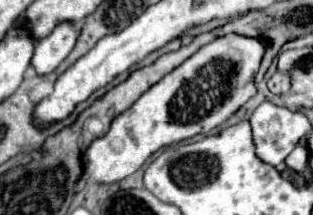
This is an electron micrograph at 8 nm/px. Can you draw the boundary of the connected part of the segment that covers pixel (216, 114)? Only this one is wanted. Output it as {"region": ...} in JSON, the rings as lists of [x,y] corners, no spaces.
{"region":[[[227,33],[215,37],[211,43],[203,45],[197,53],[185,59],[177,69],[157,81],[151,89],[147,89],[125,113],[115,117],[107,135],[95,139],[83,155],[83,177],[77,183],[77,191],[91,183],[115,183],[129,175],[133,175],[155,151],[161,147],[179,143],[197,133],[209,133],[217,125],[225,123],[241,105],[245,105],[255,93],[255,73],[259,71],[261,59],[265,55],[265,41],[259,37],[241,37],[237,33]]]}

